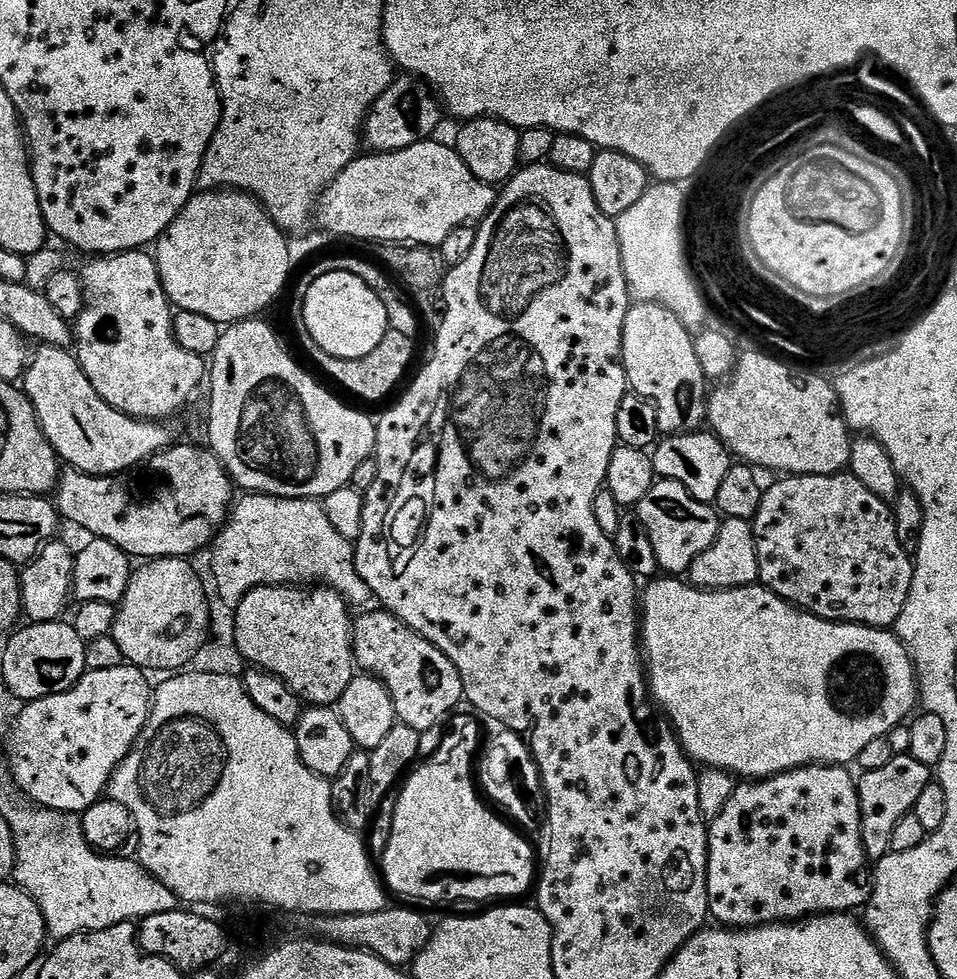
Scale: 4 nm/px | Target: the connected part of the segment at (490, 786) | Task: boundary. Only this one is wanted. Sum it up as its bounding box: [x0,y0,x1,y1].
[479,730,546,829]

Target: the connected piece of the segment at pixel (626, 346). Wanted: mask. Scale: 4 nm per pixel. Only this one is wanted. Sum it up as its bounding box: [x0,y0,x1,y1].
[622,302,706,433]

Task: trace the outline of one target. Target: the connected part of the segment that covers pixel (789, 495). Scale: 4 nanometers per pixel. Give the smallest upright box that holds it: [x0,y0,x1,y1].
[750,471,913,629]

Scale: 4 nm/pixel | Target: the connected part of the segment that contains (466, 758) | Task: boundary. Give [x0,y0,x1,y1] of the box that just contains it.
[382,741,538,902]

